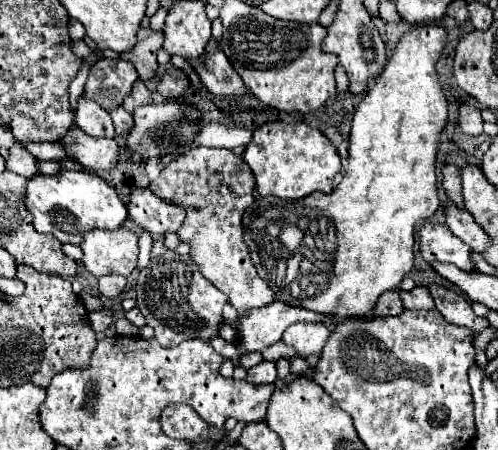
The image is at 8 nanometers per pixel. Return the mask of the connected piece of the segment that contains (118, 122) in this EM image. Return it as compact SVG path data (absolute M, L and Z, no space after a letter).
M117 106L115 110L107 110L107 112L109 112L109 116L113 118L115 132L117 132L119 136L125 136L125 134L131 130L131 126L133 126L133 116L127 114L121 106Z

